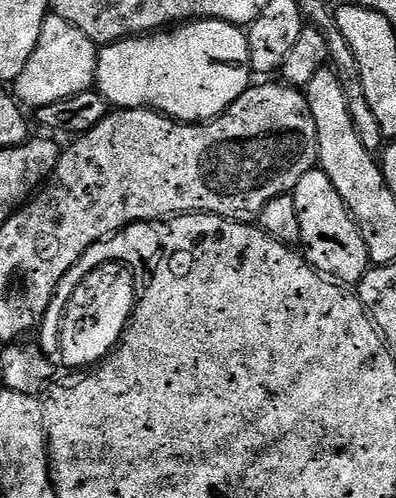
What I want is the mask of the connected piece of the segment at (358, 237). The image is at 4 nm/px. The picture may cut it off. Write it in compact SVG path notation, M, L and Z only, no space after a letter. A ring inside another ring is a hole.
M315 169L300 177L292 194L296 201L296 217L300 217L300 247L306 262L319 275L329 277L339 284L358 284L372 266L368 257L368 245L364 245L364 237L356 221L350 216L350 210L346 208L344 201L340 201L336 185L328 181L321 169Z

